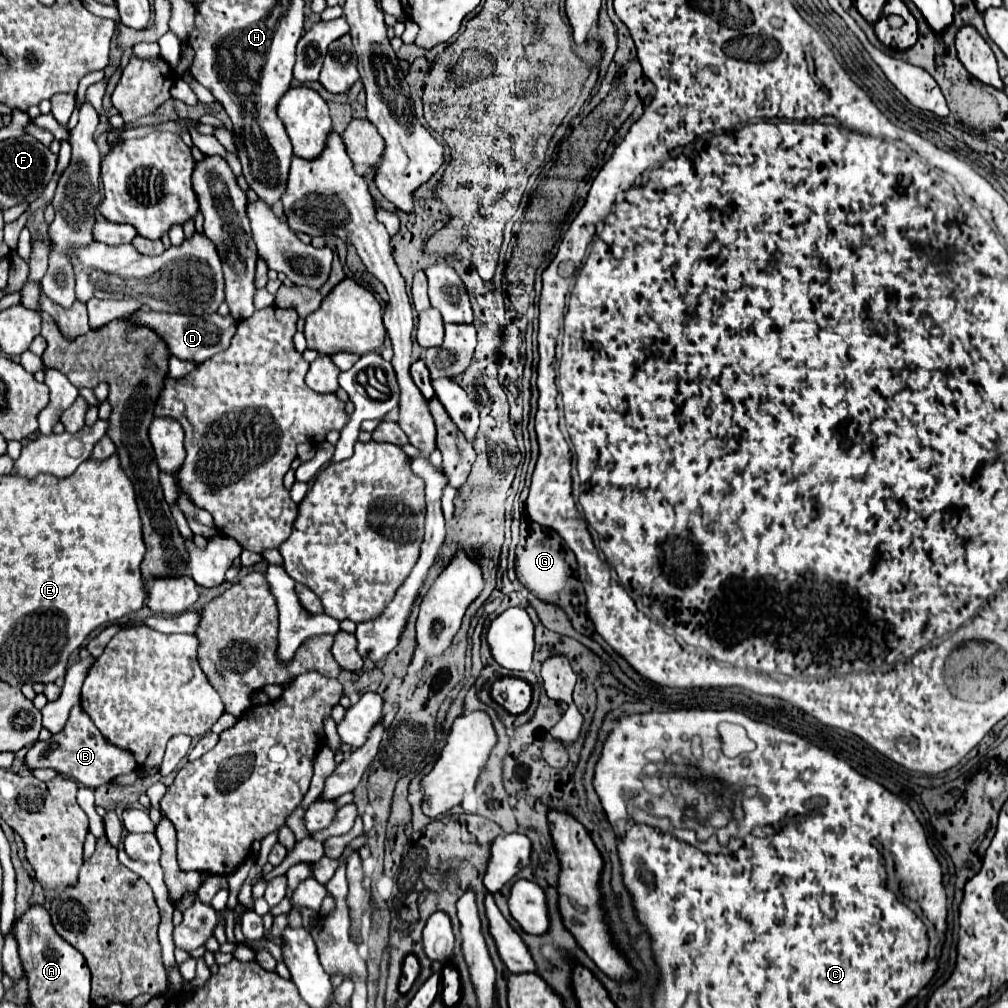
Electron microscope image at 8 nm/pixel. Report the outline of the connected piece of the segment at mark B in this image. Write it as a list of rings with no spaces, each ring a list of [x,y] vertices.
[[[74,706],[70,710],[70,718],[62,732],[54,734],[48,742],[36,742],[30,752],[26,754],[28,768],[52,768],[58,774],[64,774],[88,788],[96,788],[102,784],[110,784],[120,774],[134,772],[134,760],[126,750],[118,750],[116,746],[110,746],[106,738],[98,734],[98,728],[82,714],[80,706]]]

